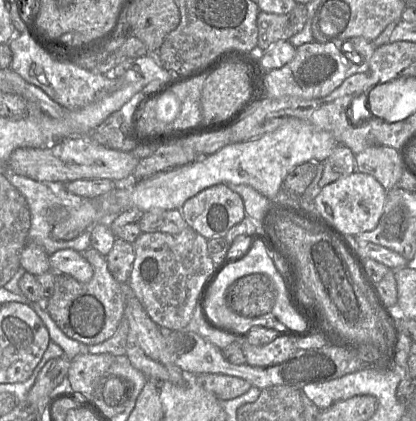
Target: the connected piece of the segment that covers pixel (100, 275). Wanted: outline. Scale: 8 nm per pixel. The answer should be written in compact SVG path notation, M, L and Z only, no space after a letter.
M92 247L80 254L92 266L93 277L89 282L81 283L69 275L54 273L54 292L46 302L45 309L67 337L94 346L116 333L124 316L124 295L121 284L110 273L104 256Z

